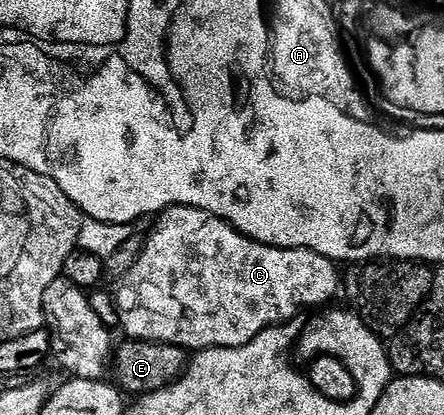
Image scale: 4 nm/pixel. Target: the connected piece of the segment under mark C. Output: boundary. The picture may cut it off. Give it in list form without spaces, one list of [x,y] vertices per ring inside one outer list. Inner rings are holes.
[[[194,206],[162,210],[156,222],[157,227],[145,238],[138,262],[120,279],[121,287],[115,290],[120,329],[125,329],[133,340],[175,344],[187,352],[213,350],[217,346],[235,348],[255,340],[269,326],[288,323],[301,309],[331,301],[337,294],[337,285],[343,282],[337,275],[338,263],[327,256],[310,250],[264,246],[240,234],[231,223]]]

